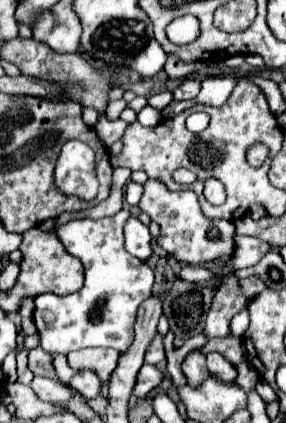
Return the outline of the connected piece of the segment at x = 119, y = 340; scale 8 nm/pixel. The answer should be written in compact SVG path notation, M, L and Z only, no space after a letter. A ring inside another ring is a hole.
M121 209L113 217L99 221L69 221L57 229L57 237L61 237L65 251L83 263L85 285L77 293L67 296L46 293L35 297L33 321L45 351L67 355L83 347L113 347L123 353L133 343L137 309L151 297L153 271L147 263L129 255L123 247L123 223L129 215L131 213L127 209Z

